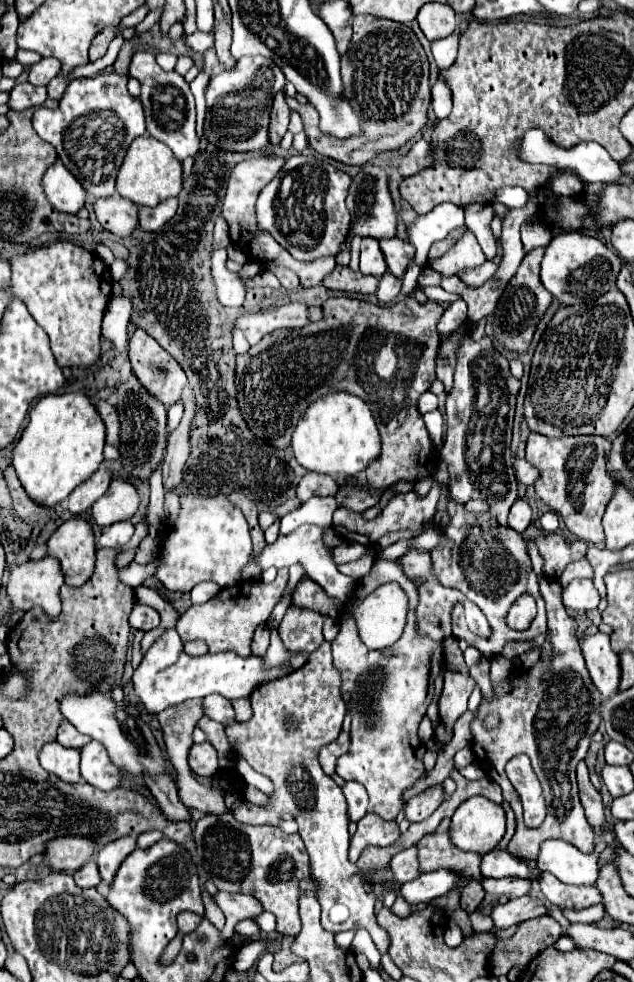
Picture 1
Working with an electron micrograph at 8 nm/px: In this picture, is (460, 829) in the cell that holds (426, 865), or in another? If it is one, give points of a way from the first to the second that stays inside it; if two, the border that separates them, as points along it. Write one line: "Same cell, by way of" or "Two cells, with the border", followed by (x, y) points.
Two cells, with the border (450, 819), (449, 832), (453, 844), (455, 844), (455, 846), (457, 846), (457, 848), (460, 848), (461, 850), (478, 852), (482, 855)

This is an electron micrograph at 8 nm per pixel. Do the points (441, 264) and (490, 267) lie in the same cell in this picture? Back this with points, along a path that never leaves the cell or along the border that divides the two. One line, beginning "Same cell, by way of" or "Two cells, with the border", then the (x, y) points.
Two cells, with the border (457, 275), (464, 269), (476, 268), (477, 266), (484, 264), (486, 261)

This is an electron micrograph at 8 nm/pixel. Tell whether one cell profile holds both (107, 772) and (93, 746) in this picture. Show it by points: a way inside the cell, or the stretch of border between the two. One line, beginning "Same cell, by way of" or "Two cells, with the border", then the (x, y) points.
Same cell, by way of (88, 764)

